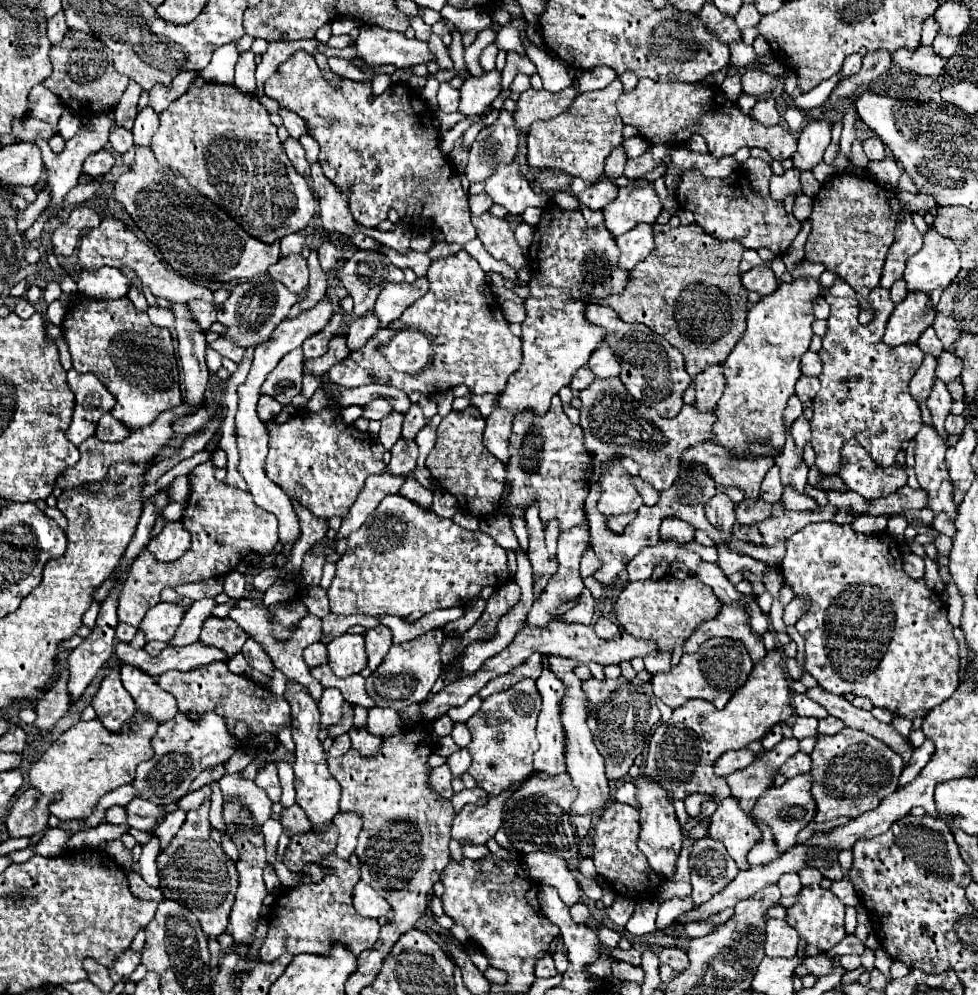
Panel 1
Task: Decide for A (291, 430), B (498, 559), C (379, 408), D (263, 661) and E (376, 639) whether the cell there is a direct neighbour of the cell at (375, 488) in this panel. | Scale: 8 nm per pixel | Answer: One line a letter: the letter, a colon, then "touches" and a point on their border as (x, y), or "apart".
A: touches (361, 489)
B: touches (372, 513)
C: apart
D: apart
E: apart

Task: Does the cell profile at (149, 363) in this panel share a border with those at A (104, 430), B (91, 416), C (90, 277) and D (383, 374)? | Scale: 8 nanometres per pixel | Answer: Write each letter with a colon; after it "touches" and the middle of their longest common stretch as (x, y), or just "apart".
A: touches (120, 421)
B: touches (101, 383)
C: touches (101, 298)
D: apart

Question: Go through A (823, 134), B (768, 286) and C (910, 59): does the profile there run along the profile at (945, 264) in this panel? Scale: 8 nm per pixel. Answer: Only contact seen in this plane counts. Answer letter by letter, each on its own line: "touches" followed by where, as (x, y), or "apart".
A: apart
B: apart
C: apart

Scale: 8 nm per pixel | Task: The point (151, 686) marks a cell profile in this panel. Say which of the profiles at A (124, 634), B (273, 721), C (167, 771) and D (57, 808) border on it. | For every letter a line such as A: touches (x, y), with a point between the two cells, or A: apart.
A: apart
B: touches (168, 692)
C: touches (169, 718)
D: touches (148, 714)

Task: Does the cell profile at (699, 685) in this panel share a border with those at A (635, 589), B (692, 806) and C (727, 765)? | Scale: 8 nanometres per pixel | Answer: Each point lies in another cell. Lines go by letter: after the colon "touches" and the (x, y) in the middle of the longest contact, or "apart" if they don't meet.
A: touches (662, 671)
B: apart
C: apart

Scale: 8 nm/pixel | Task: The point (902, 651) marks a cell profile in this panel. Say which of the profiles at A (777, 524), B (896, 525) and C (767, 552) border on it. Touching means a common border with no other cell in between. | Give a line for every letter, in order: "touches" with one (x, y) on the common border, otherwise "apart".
A: touches (808, 525)
B: touches (891, 537)
C: touches (784, 555)

